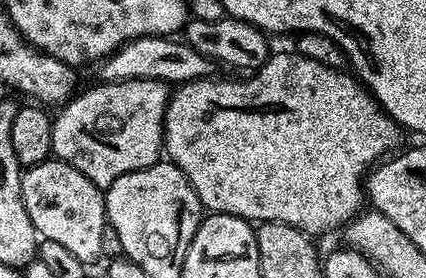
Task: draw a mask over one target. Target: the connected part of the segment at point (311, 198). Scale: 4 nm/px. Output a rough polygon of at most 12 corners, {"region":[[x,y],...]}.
{"region":[[290,50],[177,85],[169,163],[203,209],[318,238],[399,124]]}

